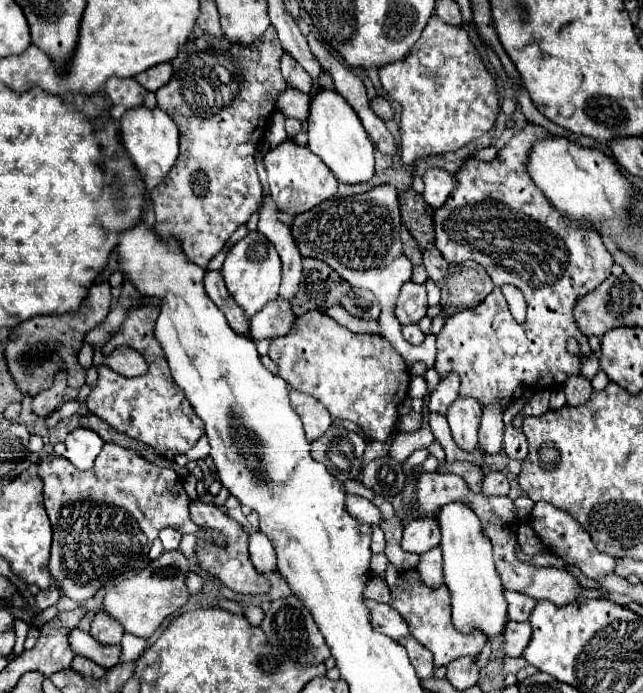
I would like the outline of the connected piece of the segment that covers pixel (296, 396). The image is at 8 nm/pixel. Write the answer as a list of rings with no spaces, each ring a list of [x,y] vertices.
[[[290,390],[290,404],[294,406],[294,410],[304,422],[308,442],[314,442],[318,436],[322,436],[322,432],[326,432],[326,428],[330,428],[332,424],[330,412],[314,396],[298,392],[298,390]]]

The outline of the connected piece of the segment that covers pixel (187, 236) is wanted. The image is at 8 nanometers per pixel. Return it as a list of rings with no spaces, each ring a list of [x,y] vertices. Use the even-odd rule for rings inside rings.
[[[270,26],[258,40],[254,40],[252,44],[234,44],[230,42],[226,36],[212,36],[212,34],[202,34],[198,38],[190,38],[184,46],[180,46],[176,58],[170,62],[172,64],[172,80],[162,86],[160,90],[156,90],[156,100],[158,100],[158,106],[170,114],[170,118],[176,122],[178,130],[180,130],[180,156],[174,164],[174,168],[170,170],[170,174],[162,180],[162,184],[158,184],[156,188],[152,188],[150,192],[150,198],[152,198],[152,204],[156,206],[156,226],[154,226],[154,232],[164,238],[164,240],[178,240],[180,246],[182,246],[182,252],[186,254],[186,258],[202,268],[206,268],[206,264],[222,250],[224,242],[232,236],[232,232],[240,226],[240,224],[246,224],[248,218],[260,208],[262,204],[262,184],[258,180],[258,174],[256,174],[256,162],[254,162],[254,152],[256,152],[256,146],[258,142],[264,138],[266,134],[266,128],[268,128],[268,118],[272,116],[272,112],[276,110],[276,98],[278,98],[278,92],[286,90],[286,80],[282,80],[282,74],[280,74],[280,58],[284,54],[284,48],[276,36],[276,30]]]

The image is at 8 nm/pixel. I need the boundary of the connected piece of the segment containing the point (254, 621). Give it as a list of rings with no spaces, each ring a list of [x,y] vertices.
[[[248,604],[248,606],[242,606],[242,608],[244,608],[244,616],[248,618],[248,622],[250,622],[252,626],[260,626],[260,622],[262,622],[262,618],[264,618],[262,608],[260,608],[258,604]]]

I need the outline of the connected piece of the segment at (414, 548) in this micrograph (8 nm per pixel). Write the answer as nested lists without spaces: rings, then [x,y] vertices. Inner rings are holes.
[[[416,518],[404,526],[402,548],[406,552],[424,554],[438,544],[440,544],[440,528],[438,528],[438,522],[434,518],[430,518],[430,520]]]

